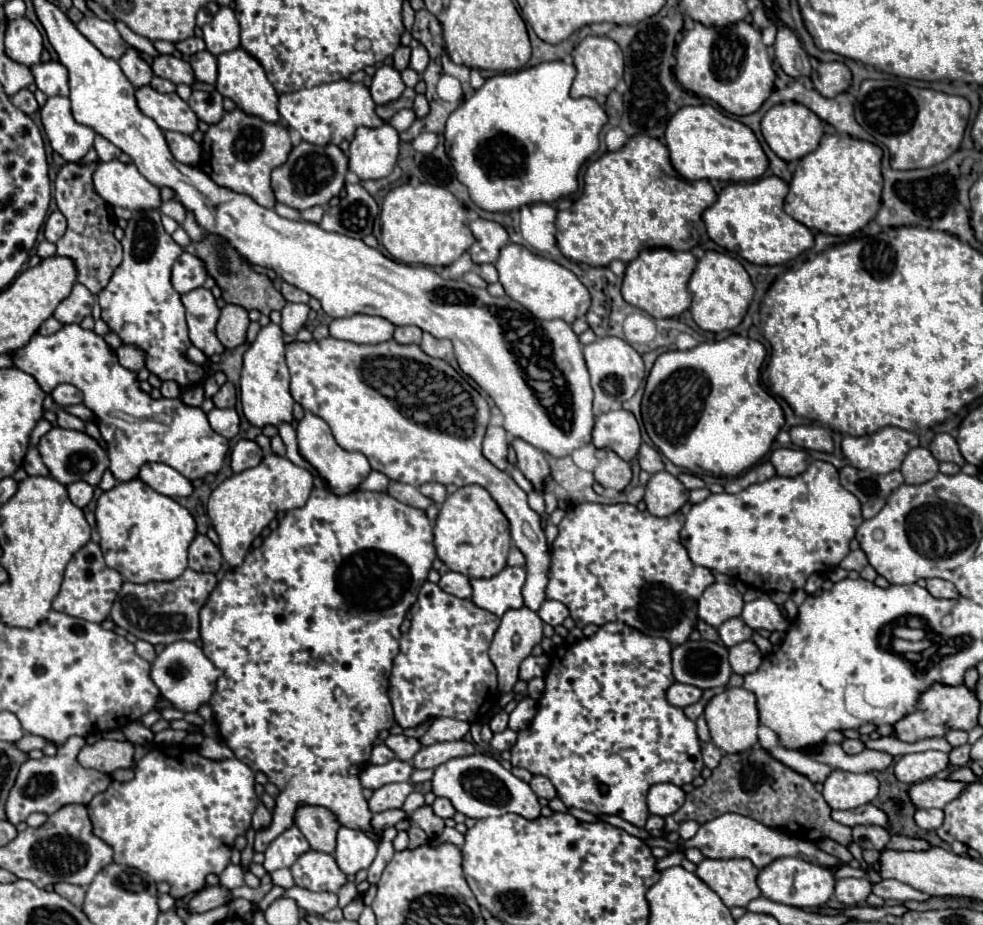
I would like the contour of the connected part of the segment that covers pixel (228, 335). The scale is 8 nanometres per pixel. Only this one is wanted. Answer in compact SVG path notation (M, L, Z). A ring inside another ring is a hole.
M225 305L217 323L217 337L225 349L235 349L245 343L245 331L249 327L247 311L239 305Z

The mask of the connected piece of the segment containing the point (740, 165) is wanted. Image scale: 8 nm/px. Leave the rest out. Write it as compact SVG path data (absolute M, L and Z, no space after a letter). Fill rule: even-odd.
M713 105L681 107L665 129L665 143L671 155L673 169L685 179L717 179L717 181L755 181L767 169L767 157L755 133L723 115Z

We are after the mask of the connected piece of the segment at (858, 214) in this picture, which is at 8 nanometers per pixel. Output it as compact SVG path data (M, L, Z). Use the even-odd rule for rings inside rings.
M823 135L819 147L805 155L793 173L785 211L809 229L829 235L851 235L865 227L881 205L881 147L851 135Z

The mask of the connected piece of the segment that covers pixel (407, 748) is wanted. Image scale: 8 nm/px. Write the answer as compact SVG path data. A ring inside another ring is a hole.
M389 735L385 739L385 745L403 761L409 761L421 749L417 739L409 739L405 735Z

